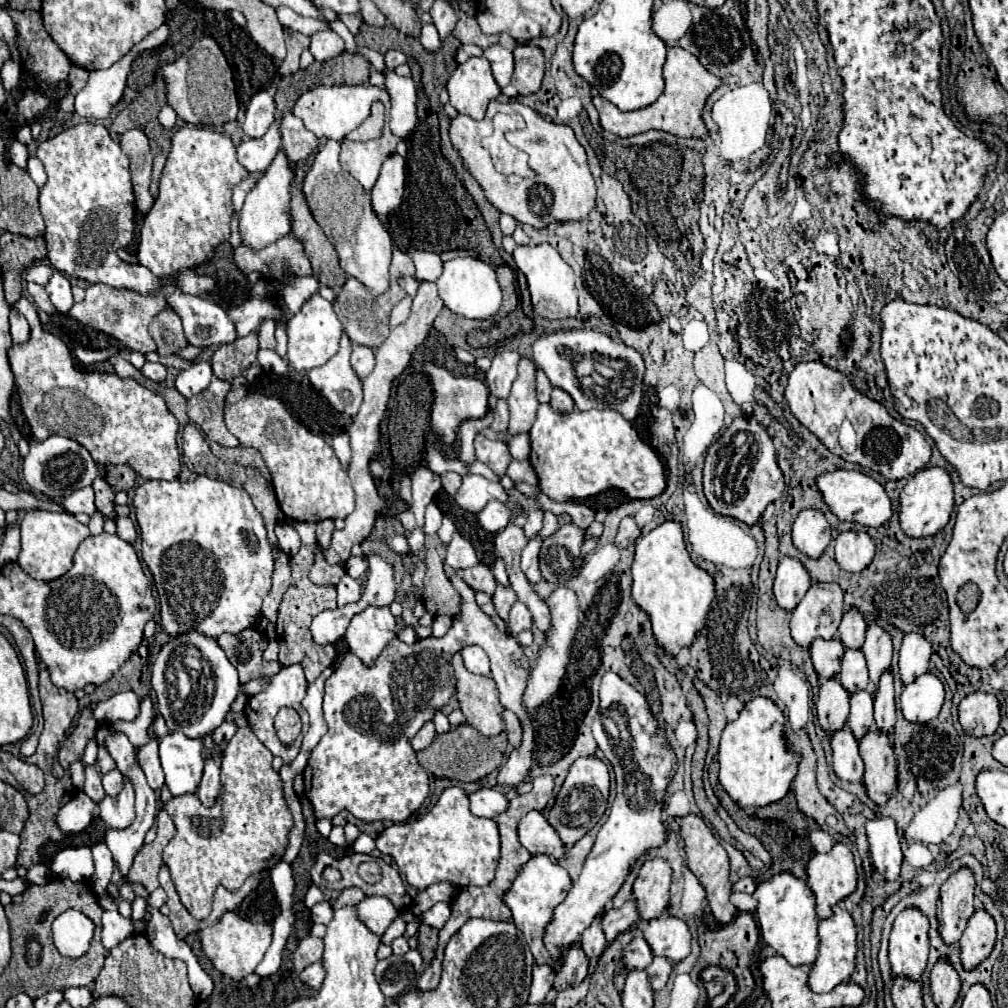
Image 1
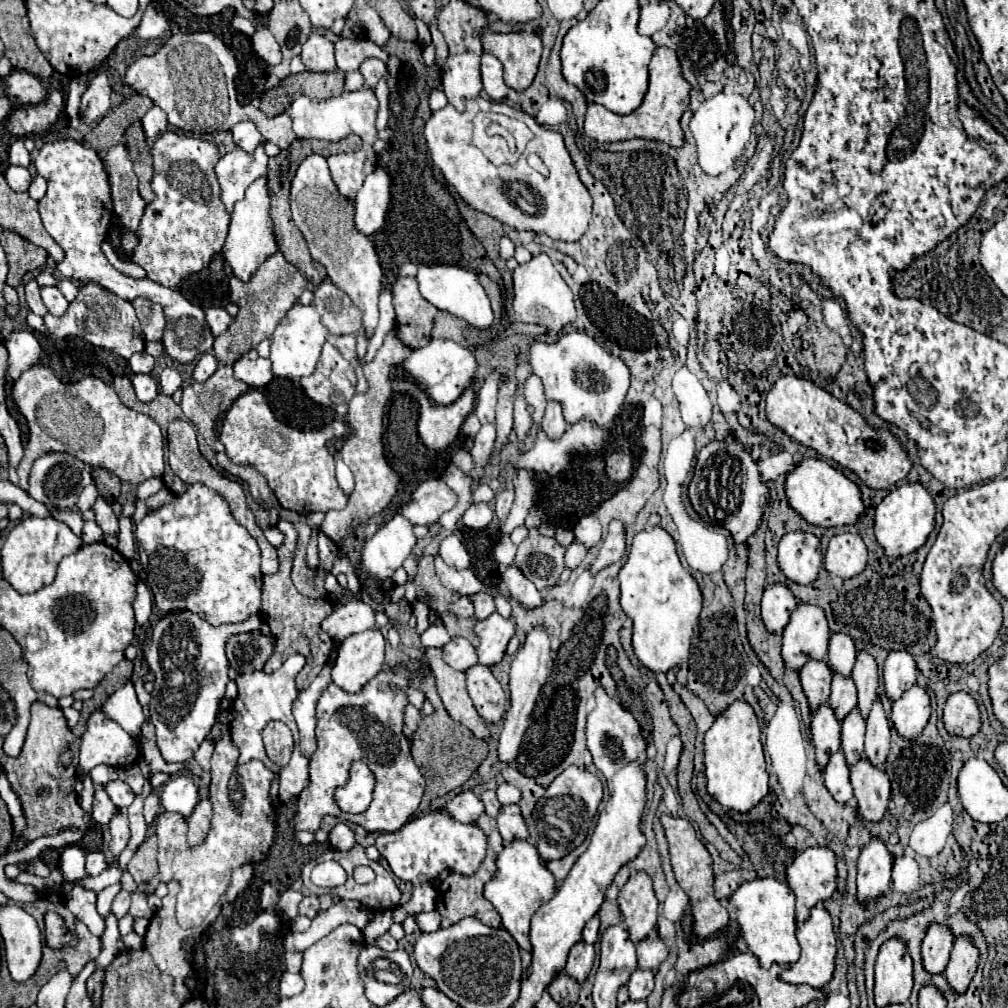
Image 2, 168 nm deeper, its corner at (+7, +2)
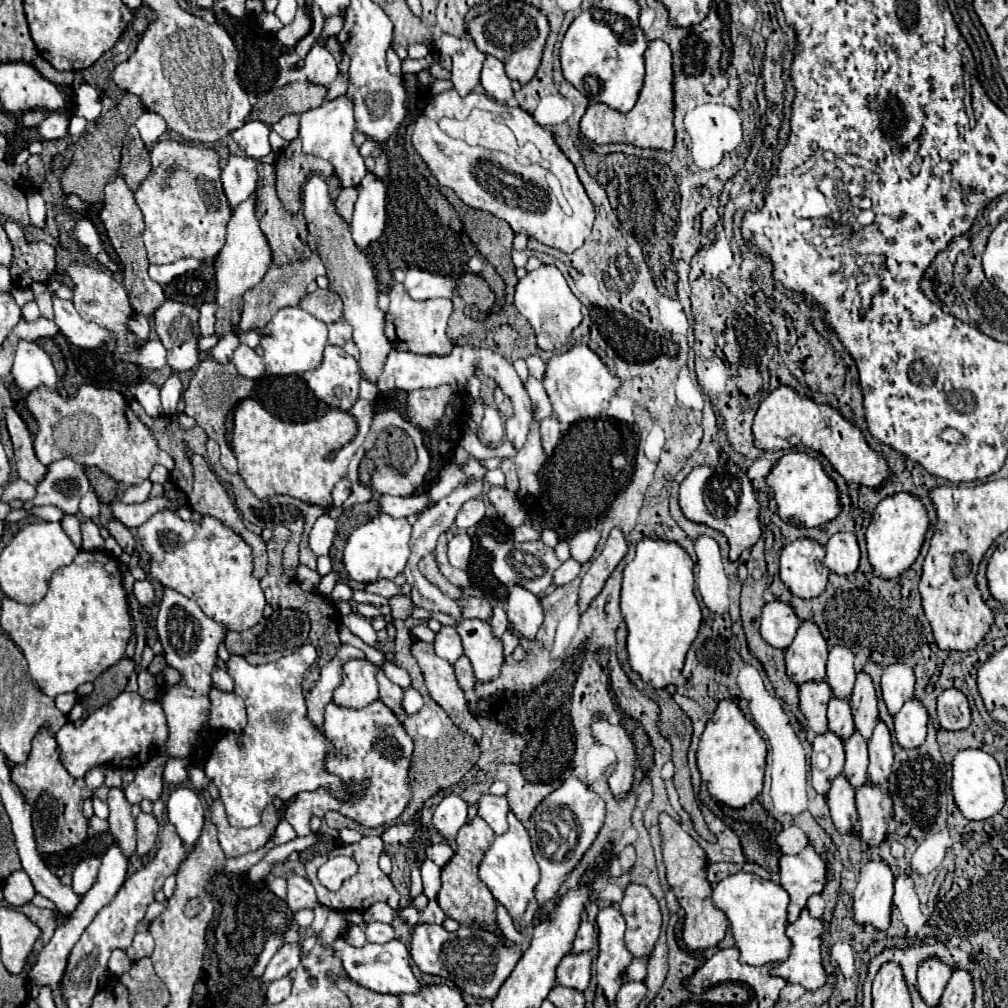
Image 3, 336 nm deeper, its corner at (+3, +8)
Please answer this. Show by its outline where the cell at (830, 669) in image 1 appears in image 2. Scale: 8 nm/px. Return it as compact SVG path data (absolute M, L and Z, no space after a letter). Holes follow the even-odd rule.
M806 663L800 669L800 683L802 683L802 691L808 699L810 711L814 713L830 697L832 671L830 671L828 663Z

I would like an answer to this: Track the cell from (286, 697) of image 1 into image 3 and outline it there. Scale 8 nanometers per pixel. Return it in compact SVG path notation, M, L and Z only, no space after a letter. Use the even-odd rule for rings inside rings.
M302 645L298 651L266 665L250 665L238 655L232 655L228 661L228 673L234 679L234 693L246 703L248 725L238 735L224 735L226 751L222 751L222 739L216 741L204 771L220 789L220 799L224 801L232 827L258 825L260 813L272 797L290 801L302 791L324 787L338 801L352 801L356 791L370 785L370 781L364 779L354 781L348 787L324 765L324 757L328 757L328 753L336 753L336 749L332 749L324 735L306 719L304 693L300 687L302 677L314 659L314 645Z

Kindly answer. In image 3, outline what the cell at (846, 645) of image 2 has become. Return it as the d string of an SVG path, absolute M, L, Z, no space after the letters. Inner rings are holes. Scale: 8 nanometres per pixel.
M834 645L830 649L826 665L826 681L832 687L836 697L848 699L852 695L856 671L854 671L854 653L844 645Z

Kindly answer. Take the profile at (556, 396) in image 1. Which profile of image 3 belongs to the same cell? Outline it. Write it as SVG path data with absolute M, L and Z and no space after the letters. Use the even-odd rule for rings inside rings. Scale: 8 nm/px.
M550 415L546 419L542 419L540 423L540 437L542 437L542 447L546 451L546 455L552 455L554 447L558 445L562 433L560 433L560 421L556 421L556 415Z

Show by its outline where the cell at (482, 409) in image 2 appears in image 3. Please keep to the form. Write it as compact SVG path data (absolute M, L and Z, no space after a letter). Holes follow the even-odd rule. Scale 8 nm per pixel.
M484 405L484 417L482 417L482 423L480 423L478 437L480 437L482 443L494 443L494 445L498 445L502 441L502 437L504 437L504 421L502 421L496 407Z

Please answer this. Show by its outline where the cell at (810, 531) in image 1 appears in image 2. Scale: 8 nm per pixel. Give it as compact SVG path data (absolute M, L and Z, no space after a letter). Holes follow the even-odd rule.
M788 533L778 543L778 567L798 585L810 585L818 579L822 567L820 541L812 533Z

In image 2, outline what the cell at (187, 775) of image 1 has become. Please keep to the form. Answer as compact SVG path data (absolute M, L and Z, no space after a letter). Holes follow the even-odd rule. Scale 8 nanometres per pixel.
M170 777L170 781L162 789L160 801L164 811L178 813L188 819L200 801L198 787L190 777Z

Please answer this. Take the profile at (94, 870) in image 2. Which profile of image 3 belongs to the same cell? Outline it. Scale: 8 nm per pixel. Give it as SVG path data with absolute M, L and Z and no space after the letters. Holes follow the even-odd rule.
M88 857L88 859L82 859L74 873L72 873L72 889L76 895L84 895L92 883L96 881L96 873L98 873L98 867L100 867L100 859L98 857Z

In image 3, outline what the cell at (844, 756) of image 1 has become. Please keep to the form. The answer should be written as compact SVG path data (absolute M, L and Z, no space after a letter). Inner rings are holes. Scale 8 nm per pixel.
M844 773L832 781L832 789L828 791L828 807L832 821L840 833L850 833L854 829L856 805L854 805L854 789L848 785Z

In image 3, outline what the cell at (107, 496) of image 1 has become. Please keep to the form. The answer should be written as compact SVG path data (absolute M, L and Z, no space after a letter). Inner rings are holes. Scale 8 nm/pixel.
M112 517L112 519L110 519L110 523L108 523L108 531L110 531L110 535L116 539L116 543L118 543L124 551L128 551L128 553L132 553L132 551L134 551L136 541L134 541L134 537L132 537L130 529L128 529L126 525L122 525L116 517Z

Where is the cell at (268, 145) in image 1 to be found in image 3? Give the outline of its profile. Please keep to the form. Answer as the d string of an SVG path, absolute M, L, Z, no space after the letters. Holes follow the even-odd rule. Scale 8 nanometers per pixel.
M270 153L264 159L254 159L248 155L232 155L222 169L222 183L224 193L228 197L228 203L232 209L236 209L244 199L248 199L258 185L258 163L274 163L276 155Z

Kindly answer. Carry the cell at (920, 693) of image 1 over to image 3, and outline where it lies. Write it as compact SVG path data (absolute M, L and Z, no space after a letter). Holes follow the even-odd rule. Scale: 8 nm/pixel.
M916 697L908 699L900 713L894 715L894 733L904 749L914 749L924 743L928 725L928 711Z

